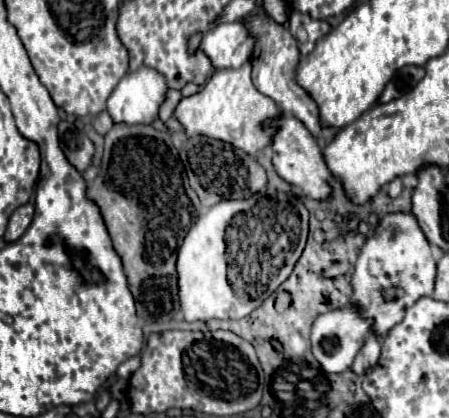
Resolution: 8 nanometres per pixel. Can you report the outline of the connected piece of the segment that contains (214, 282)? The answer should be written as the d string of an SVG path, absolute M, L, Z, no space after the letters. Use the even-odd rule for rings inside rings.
M221 201L209 209L205 209L197 223L189 229L177 257L177 273L179 273L179 297L185 321L209 321L209 319L241 319L253 311L257 301L241 301L237 293L233 293L233 285L229 285L225 273L229 271L229 263L225 257L225 229L229 221L253 207L253 201Z

